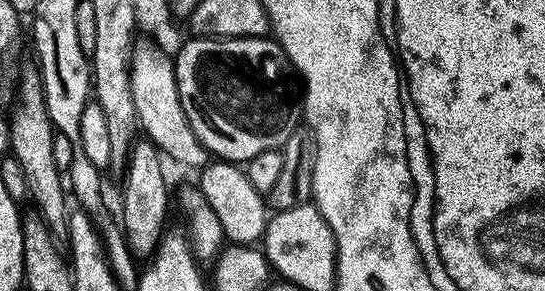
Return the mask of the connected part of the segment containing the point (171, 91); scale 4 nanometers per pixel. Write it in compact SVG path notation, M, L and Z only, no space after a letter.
M141 37L132 46L131 58L131 97L134 99L135 113L140 130L146 131L148 142L156 143L162 156L174 159L185 167L200 169L210 162L211 156L205 147L195 137L187 117L183 113L183 105L179 101L179 89L177 88L177 74L173 71L173 59L162 51L152 38Z

